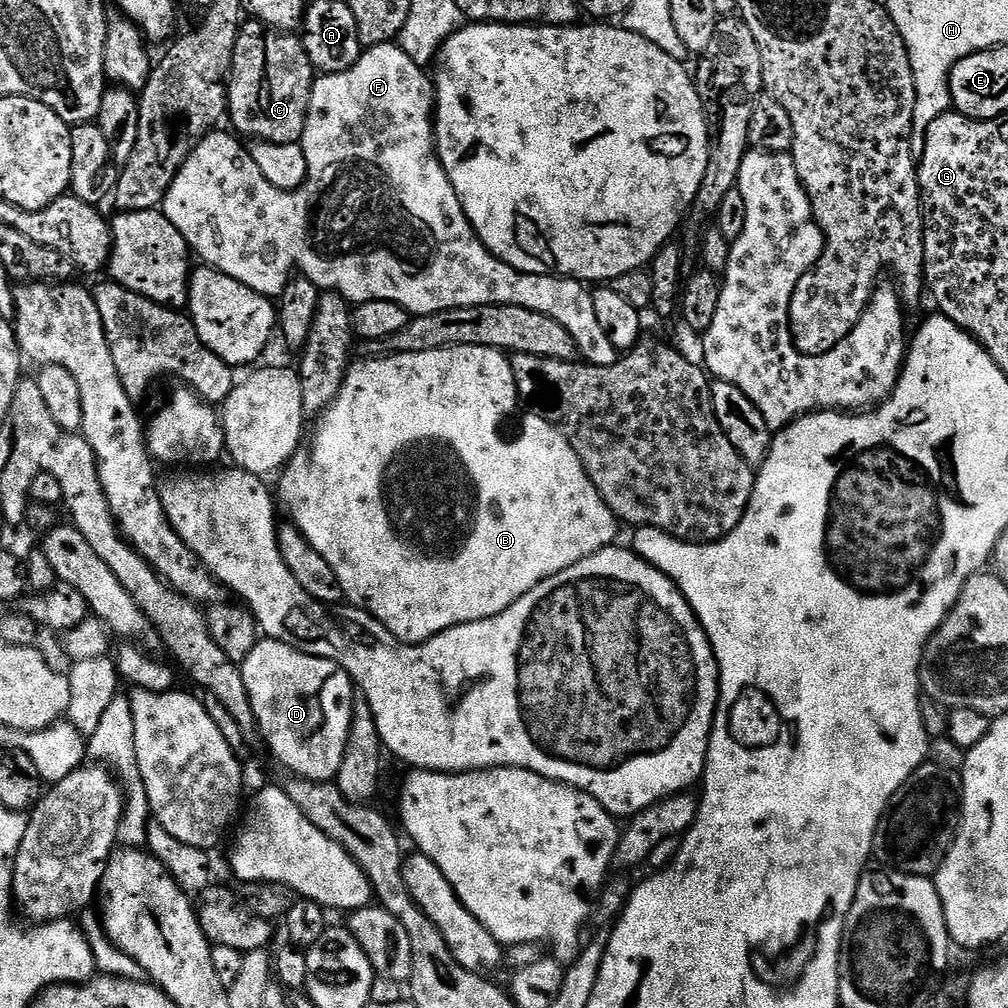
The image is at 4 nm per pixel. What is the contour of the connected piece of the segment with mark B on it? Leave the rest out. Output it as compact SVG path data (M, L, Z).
M454 346L453 348L426 350L425 352L401 352L399 354L389 355L387 359L388 361L381 368L376 368L376 364L372 360L364 360L361 364L353 363L349 367L344 384L336 400L319 417L318 423L320 425L316 428L316 449L312 452L312 460L293 459L283 469L282 475L279 477L279 479L281 478L280 496L292 507L292 512L296 515L294 517L296 527L312 543L314 550L318 550L318 554L321 554L323 560L334 570L334 574L340 583L340 589L344 591L349 605L358 607L363 612L369 612L371 616L375 616L376 621L388 631L389 636L393 636L401 644L423 644L425 640L429 640L431 636L436 636L439 632L445 632L447 628L453 628L459 624L469 624L475 620L485 620L491 616L498 615L500 612L505 612L514 601L525 596L532 588L539 586L546 578L550 578L554 574L558 574L562 570L574 566L574 562L578 562L590 554L599 552L601 548L609 547L615 541L612 539L615 538L616 527L618 527L616 515L606 506L606 502L598 494L596 487L590 482L590 478L586 474L586 470L583 469L578 454L574 454L570 442L566 442L563 434L548 419L540 414L532 416L529 420L521 422L520 433L513 440L507 440L504 437L504 423L515 414L516 395L518 395L515 374L512 372L512 361L505 353L499 352L497 348L487 348L486 346Z

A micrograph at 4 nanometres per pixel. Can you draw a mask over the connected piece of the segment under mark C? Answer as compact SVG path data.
M255 18L241 27L227 81L227 115L236 123L237 133L246 132L250 138L275 144L299 143L305 130L316 71L303 39L294 35L270 29Z

